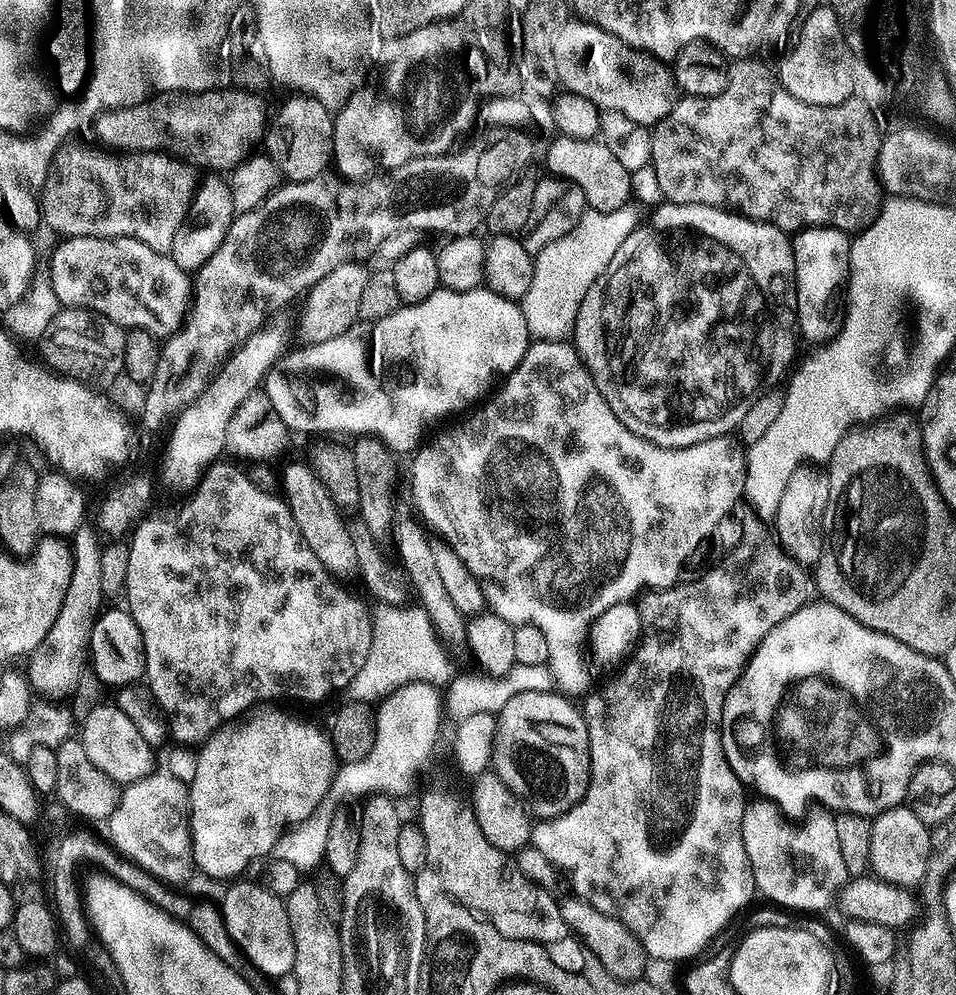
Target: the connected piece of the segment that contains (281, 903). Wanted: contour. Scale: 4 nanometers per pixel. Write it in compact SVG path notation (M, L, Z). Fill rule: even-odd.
M244 878L233 884L236 885L225 894L222 903L226 930L230 930L234 942L244 951L245 958L265 976L277 978L291 972L296 965L296 946L287 903L263 883L251 884L248 878Z

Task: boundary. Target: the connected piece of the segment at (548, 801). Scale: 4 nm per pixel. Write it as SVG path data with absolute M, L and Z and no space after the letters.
M527 692L526 694L515 696L508 700L504 709L498 713L498 739L495 742L494 755L495 774L501 782L508 785L513 795L520 797L525 805L540 818L560 816L566 810L573 808L586 794L588 783L590 782L590 766L592 765L592 759L590 758L590 742L588 741L588 727L584 721L584 713L577 705L575 708L575 706L571 704L573 703L571 699L565 698L563 695L560 695L561 697L556 695L557 694L553 694L552 692Z

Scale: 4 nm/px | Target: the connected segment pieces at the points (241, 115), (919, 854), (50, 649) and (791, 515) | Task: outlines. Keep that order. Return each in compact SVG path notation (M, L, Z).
M235 86L210 88L204 92L158 92L141 104L99 113L94 133L108 147L105 149L120 154L163 153L167 149L172 156L197 169L231 170L249 155L252 144L258 144L265 135L264 98Z
M897 806L888 808L881 812L879 816L872 820L872 833L870 834L870 868L879 879L893 884L899 888L915 889L915 884L920 884L924 880L924 875L928 872L928 859L933 859L934 841L929 825L924 824L918 818L918 814L912 812L911 807Z
M87 530L75 537L72 549L72 573L70 586L66 586L66 598L62 598L62 610L58 610L58 618L54 618L54 626L46 638L30 654L27 661L26 675L29 683L37 693L45 692L45 697L54 698L58 692L71 693L78 678L86 671L86 661L90 656L92 627L96 625L96 617L105 603L102 586L102 544L95 540Z
M803 469L792 476L782 494L782 502L778 502L778 510L774 517L777 536L775 539L779 547L784 555L800 566L814 566L820 560L824 541L824 511L830 494L827 475L820 470L808 470L811 469Z

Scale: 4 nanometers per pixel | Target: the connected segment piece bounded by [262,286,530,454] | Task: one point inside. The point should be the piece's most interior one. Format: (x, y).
(392, 378)

